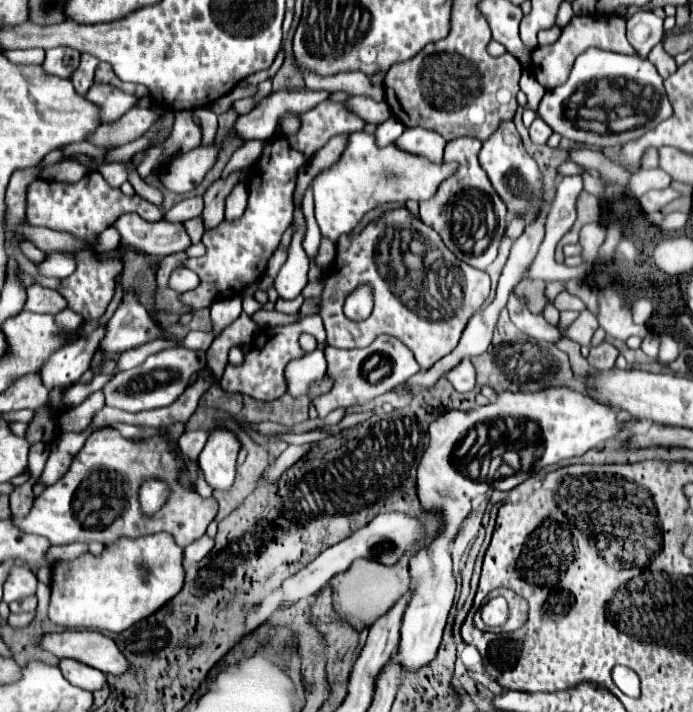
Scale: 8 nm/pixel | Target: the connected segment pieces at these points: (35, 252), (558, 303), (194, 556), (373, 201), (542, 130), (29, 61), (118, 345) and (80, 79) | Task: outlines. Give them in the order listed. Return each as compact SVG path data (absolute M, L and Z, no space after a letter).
M23 241L21 243L21 251L23 251L23 255L31 261L31 263L41 263L41 261L45 261L45 253L43 251L39 251L33 243L29 243L29 241Z
M555 297L553 305L559 311L565 311L565 309L585 309L585 305L577 297Z
M209 535L199 537L199 539L193 541L191 545L187 545L187 549L185 549L185 563L201 561L211 549L213 549L213 539L211 539Z
M363 131L351 133L349 145L341 159L329 169L321 171L313 181L315 219L319 223L321 235L337 241L341 233L351 233L361 217L379 203L399 201L403 205L407 199L427 201L427 197L433 197L439 183L449 177L455 167L457 165L425 161L425 157L405 153L395 145L379 149L373 135Z
M537 117L537 119L533 121L533 125L529 127L529 135L531 135L531 139L533 139L535 143L539 143L539 145L545 145L545 141L549 139L551 133L553 133L553 131L549 129L549 125L547 125L541 117Z
M15 49L7 51L5 57L13 63L23 63L23 65L43 65L45 51L43 49Z
M127 289L123 301L107 323L107 335L101 347L105 351L125 351L157 337L165 337L165 333L159 335L157 325L141 305L137 293L133 289Z
M83 53L81 55L81 63L77 67L77 71L71 75L71 83L77 89L77 93L87 93L87 89L93 85L93 75L95 75L95 67L97 67L97 57Z

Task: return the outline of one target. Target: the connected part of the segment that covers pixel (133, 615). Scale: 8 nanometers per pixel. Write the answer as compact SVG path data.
M153 533L147 537L119 537L111 545L105 545L101 555L83 553L73 561L59 561L51 567L51 603L49 603L49 619L55 625L65 625L69 629L105 629L113 633L121 633L129 629L129 625L145 619L149 613L155 613L165 601L173 599L185 583L183 571L183 549L175 543L171 535Z

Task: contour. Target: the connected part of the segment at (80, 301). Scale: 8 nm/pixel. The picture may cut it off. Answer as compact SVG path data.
M85 249L85 251L75 251L73 259L77 263L77 271L65 279L59 279L59 287L57 291L65 297L67 307L73 309L75 313L79 313L83 317L83 321L89 319L99 319L111 297L113 297L113 289L115 289L115 275L122 271L123 265L121 257L109 257L109 259L99 259L95 251Z

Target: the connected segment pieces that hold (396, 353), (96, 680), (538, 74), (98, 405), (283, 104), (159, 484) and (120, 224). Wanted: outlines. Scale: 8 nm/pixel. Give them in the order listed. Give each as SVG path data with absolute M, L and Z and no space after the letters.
M379 335L369 347L363 349L341 351L341 349L327 347L325 357L327 357L327 373L333 377L335 389L315 401L319 417L327 417L327 413L337 407L363 405L375 399L377 395L391 391L401 381L413 377L419 371L413 353L409 353L409 349L405 349L405 345L397 337L389 337L389 335Z
M59 659L59 669L69 683L73 683L81 689L87 689L87 691L97 691L107 683L105 673L101 673L89 665L83 665L75 659Z
M597 13L597 15L575 15L561 29L561 37L557 39L557 43L533 49L531 65L529 65L531 73L547 91L551 91L551 89L555 89L567 81L569 71L573 67L573 61L577 59L577 55L581 55L589 47L625 53L625 55L635 55L635 49L629 45L627 37L625 37L625 19L621 15L617 15L617 13L613 13L613 15L601 15L601 13Z
M95 391L89 395L89 399L85 399L79 407L73 407L69 411L65 411L65 415L61 415L61 429L63 431L83 431L93 415L97 411L101 411L105 407L105 395L103 391Z
M283 89L279 93L271 93L263 99L251 113L239 115L233 133L239 139L269 139L275 133L277 121L283 113L305 113L327 99L329 93L325 91L311 91L311 89Z
M157 479L145 481L139 489L139 501L141 501L143 513L153 515L165 503L167 493L169 491L167 491L167 485L163 481L157 481Z
M129 213L119 217L115 227L121 233L121 245L133 245L155 257L167 257L191 245L183 223L171 223L167 219L149 223L135 213Z

